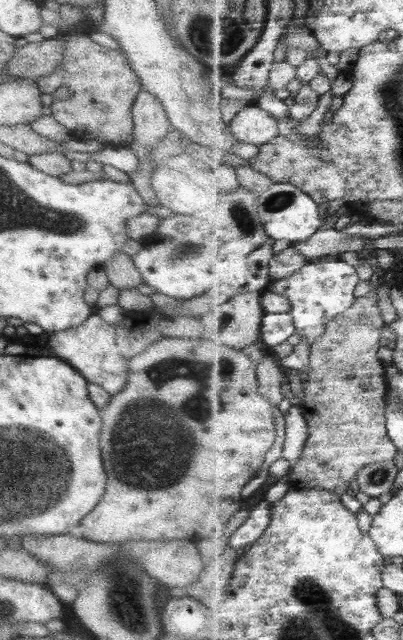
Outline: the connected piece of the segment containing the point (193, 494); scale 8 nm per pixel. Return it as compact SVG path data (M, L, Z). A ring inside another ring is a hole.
M166 337L130 358L128 364L128 382L124 390L111 395L108 406L101 408L100 446L107 485L100 502L80 522L84 526L83 538L102 544L121 544L178 538L191 540L200 524L224 526L226 530L228 524L233 524L233 516L244 506L246 485L259 477L279 439L276 408L261 390L259 364L254 364L243 350L226 346L222 341ZM206 390L208 398L202 398ZM166 428L192 432L166 432ZM204 458L214 460L194 466L228 464L230 470L190 470L190 464L186 464L188 460Z

